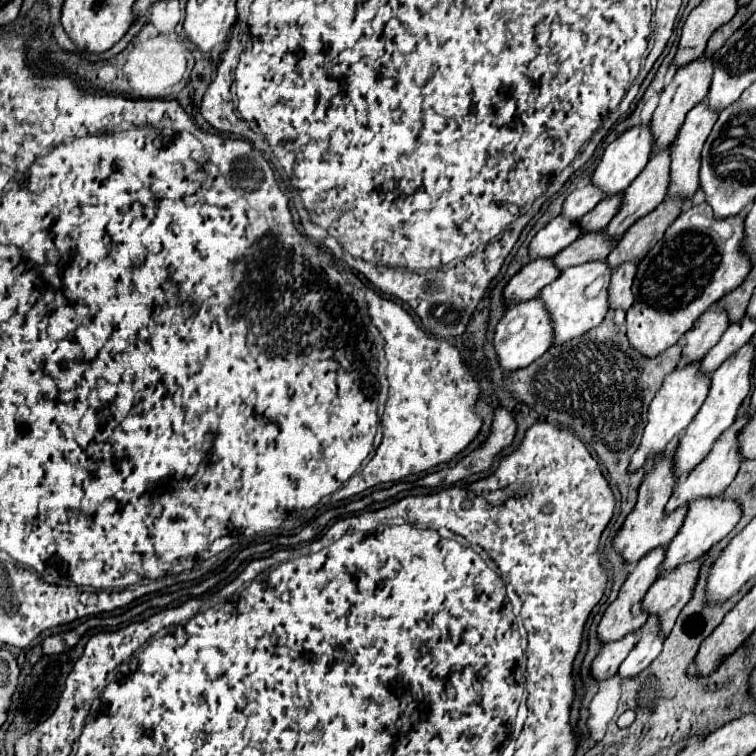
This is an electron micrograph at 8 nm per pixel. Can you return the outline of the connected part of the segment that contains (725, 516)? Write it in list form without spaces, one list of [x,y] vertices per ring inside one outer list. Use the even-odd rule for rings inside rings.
[[[722,497],[694,501],[692,507],[688,507],[682,529],[666,549],[666,557],[660,565],[660,571],[672,571],[680,563],[690,563],[694,559],[700,559],[712,547],[712,543],[718,543],[720,539],[724,539],[738,521],[740,521],[740,507],[736,501],[724,501]]]

